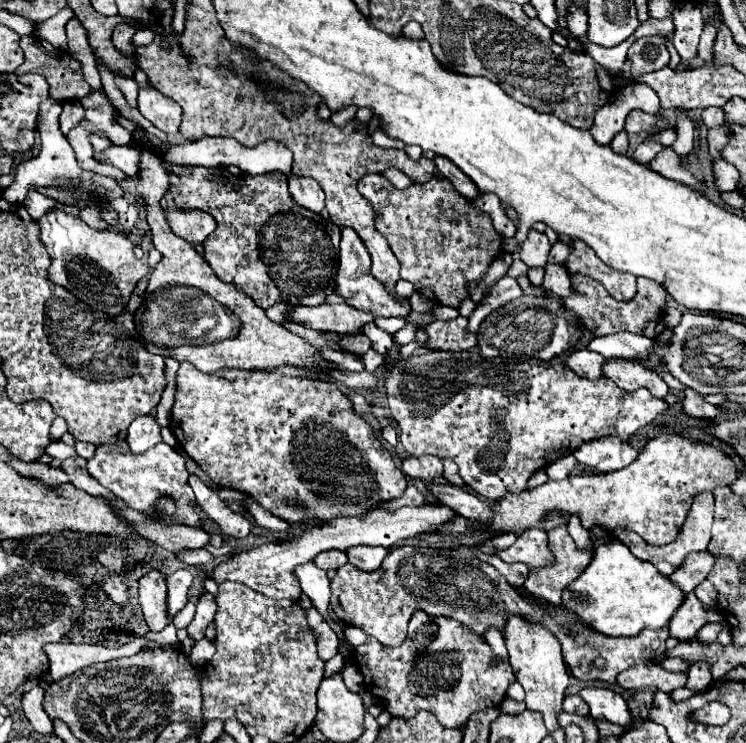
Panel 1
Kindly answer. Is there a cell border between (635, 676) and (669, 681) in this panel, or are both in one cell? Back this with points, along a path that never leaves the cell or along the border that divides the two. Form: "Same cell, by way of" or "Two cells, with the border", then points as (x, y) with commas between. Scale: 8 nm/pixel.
Same cell, by way of (654, 680)

